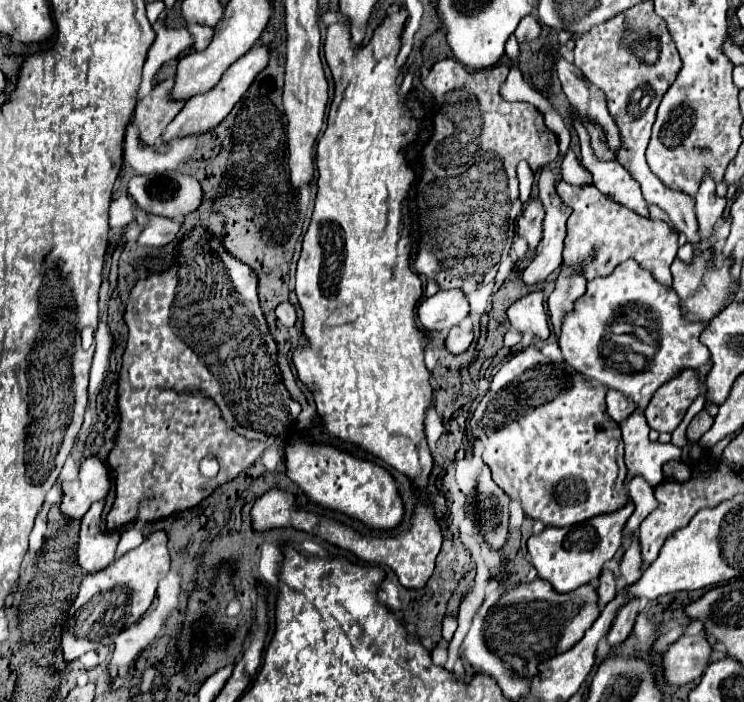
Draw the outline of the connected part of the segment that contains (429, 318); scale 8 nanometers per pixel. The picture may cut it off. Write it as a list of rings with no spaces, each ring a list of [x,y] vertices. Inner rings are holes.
[[[439,290],[435,296],[431,298],[423,298],[417,306],[417,318],[421,322],[421,326],[429,332],[443,332],[443,330],[451,330],[453,326],[457,326],[465,316],[469,314],[469,302],[467,298],[461,294],[461,290]]]

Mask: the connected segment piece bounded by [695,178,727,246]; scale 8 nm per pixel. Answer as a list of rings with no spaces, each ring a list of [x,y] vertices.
[[[705,178],[705,182],[701,182],[701,188],[695,194],[695,200],[697,200],[695,214],[697,214],[697,224],[699,224],[697,228],[699,242],[695,246],[699,246],[715,234],[715,226],[723,216],[727,200],[715,194],[715,182],[711,178]]]

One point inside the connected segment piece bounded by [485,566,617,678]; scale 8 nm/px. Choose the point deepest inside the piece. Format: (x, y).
(531, 623)

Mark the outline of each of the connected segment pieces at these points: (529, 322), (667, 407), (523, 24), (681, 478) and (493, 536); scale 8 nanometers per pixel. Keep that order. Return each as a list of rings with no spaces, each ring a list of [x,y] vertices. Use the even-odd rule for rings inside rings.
[[[533,292],[529,296],[523,296],[515,304],[507,308],[507,318],[513,330],[519,334],[531,332],[535,338],[549,338],[551,328],[547,322],[547,314],[543,308],[543,292]]]
[[[681,370],[679,374],[675,374],[675,378],[659,386],[651,396],[645,410],[647,424],[657,432],[673,432],[699,394],[701,382],[697,380],[697,370]]]
[[[525,16],[515,30],[515,38],[519,44],[523,44],[523,42],[531,42],[533,38],[537,38],[539,32],[541,32],[541,26],[537,24],[537,20],[531,16]]]
[[[665,462],[663,474],[669,478],[675,478],[677,482],[687,482],[689,480],[689,466],[685,462]]]
[[[487,466],[479,474],[473,506],[485,542],[491,550],[501,550],[509,538],[509,496],[493,482]]]

